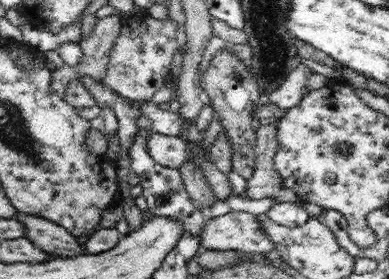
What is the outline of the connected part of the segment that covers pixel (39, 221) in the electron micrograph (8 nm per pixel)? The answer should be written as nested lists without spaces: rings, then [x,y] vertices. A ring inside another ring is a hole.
[[[18,213],[16,218],[26,226],[24,236],[53,257],[75,258],[88,254],[86,246],[78,244],[76,237],[61,225],[32,214]]]

